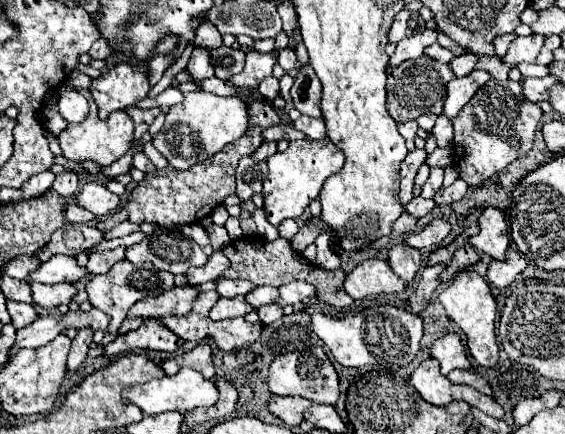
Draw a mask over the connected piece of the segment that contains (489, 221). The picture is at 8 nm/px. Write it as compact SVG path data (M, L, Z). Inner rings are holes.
M486 208L478 218L480 234L472 236L468 242L480 254L488 254L494 260L504 260L504 252L510 246L508 226L504 222L504 214L498 208Z

